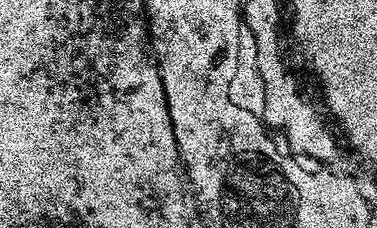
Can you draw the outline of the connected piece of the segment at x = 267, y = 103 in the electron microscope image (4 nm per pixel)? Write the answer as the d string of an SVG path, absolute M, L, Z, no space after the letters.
M247 27L247 34L252 38L252 47L256 50L256 75L260 78L260 87L264 90L264 111L262 118L269 132L281 131L288 142L287 150L293 156L305 160L317 159L317 164L330 165L334 159L332 135L320 120L312 103L300 92L300 83L288 72L284 59L280 56L282 35L272 35L272 27Z

